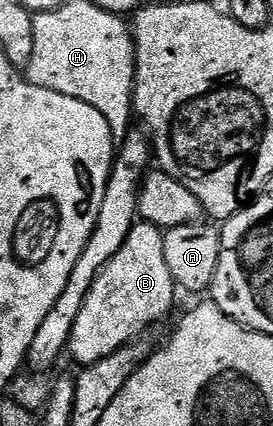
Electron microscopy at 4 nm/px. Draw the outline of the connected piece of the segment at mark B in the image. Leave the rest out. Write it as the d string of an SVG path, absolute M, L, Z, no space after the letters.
M136 222L133 230L129 230L129 238L125 238L125 246L121 246L101 274L97 274L85 298L85 306L81 306L81 314L77 314L69 341L69 356L71 352L79 366L109 358L109 354L142 337L150 324L170 314L175 304L177 285L165 262L163 233L162 228Z

